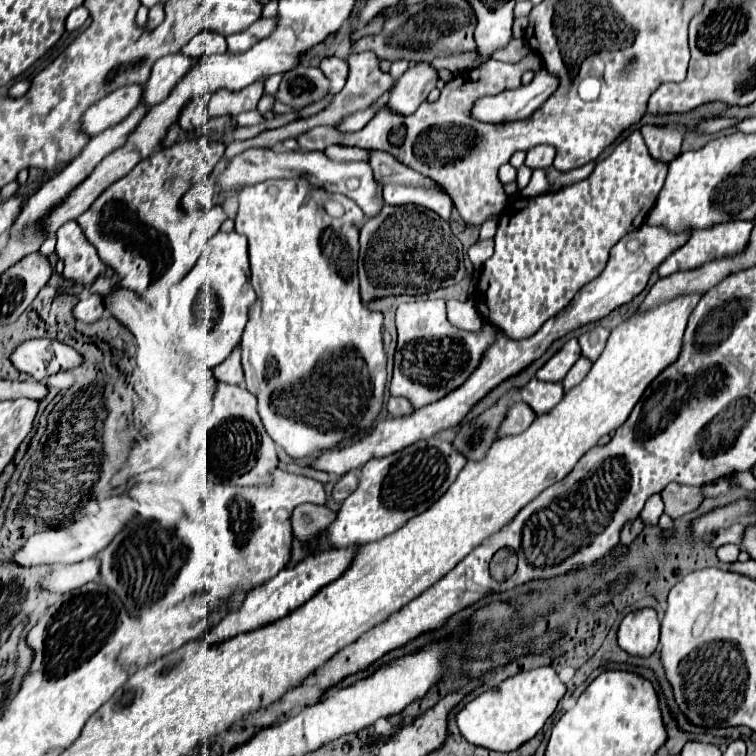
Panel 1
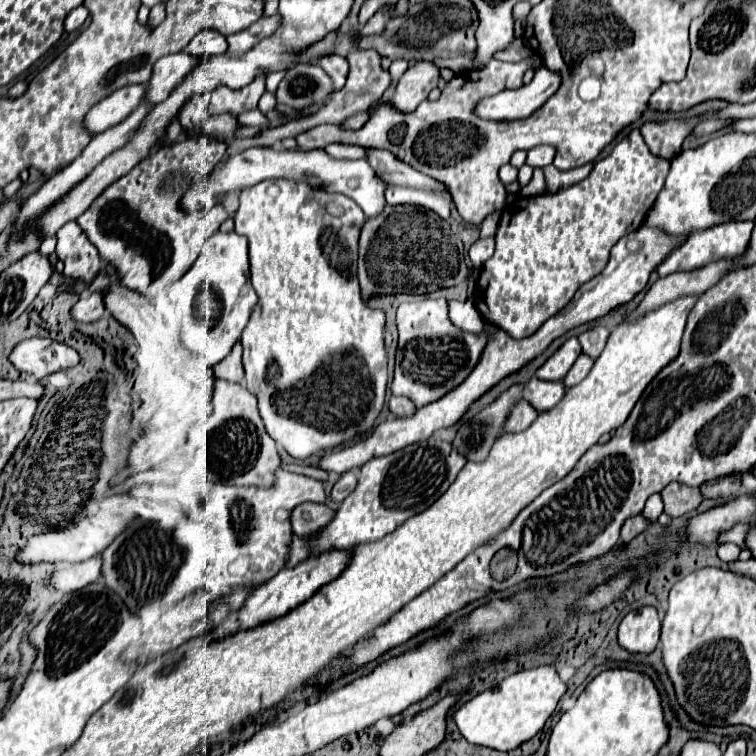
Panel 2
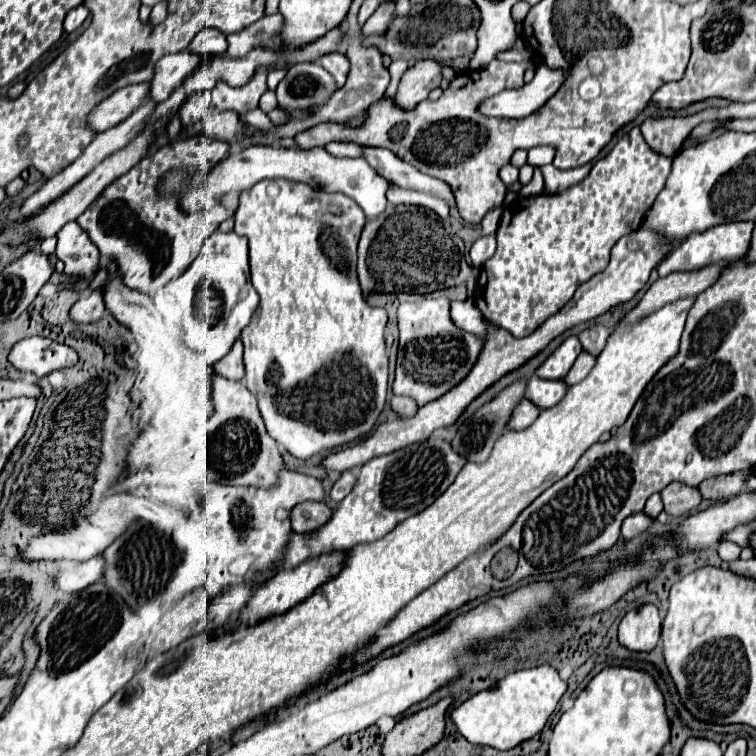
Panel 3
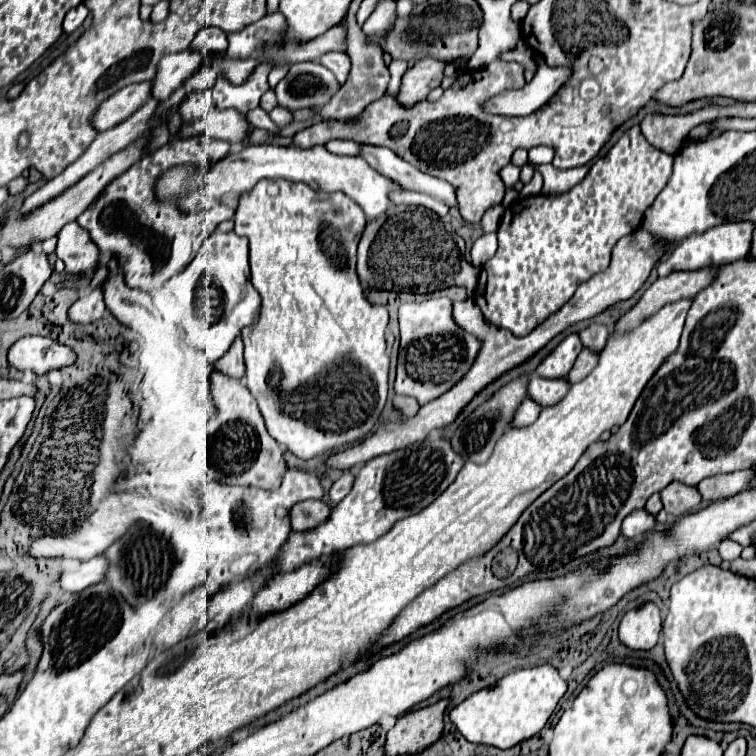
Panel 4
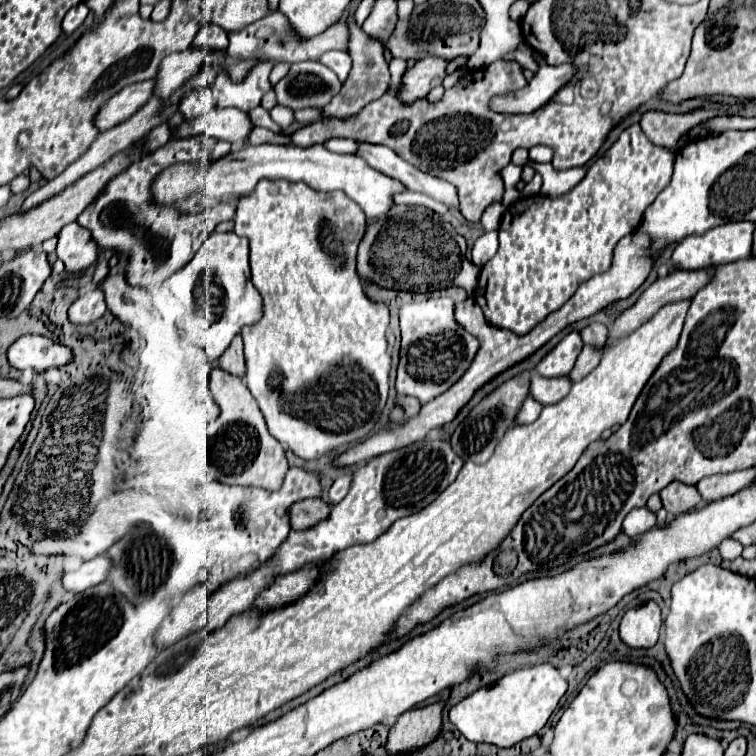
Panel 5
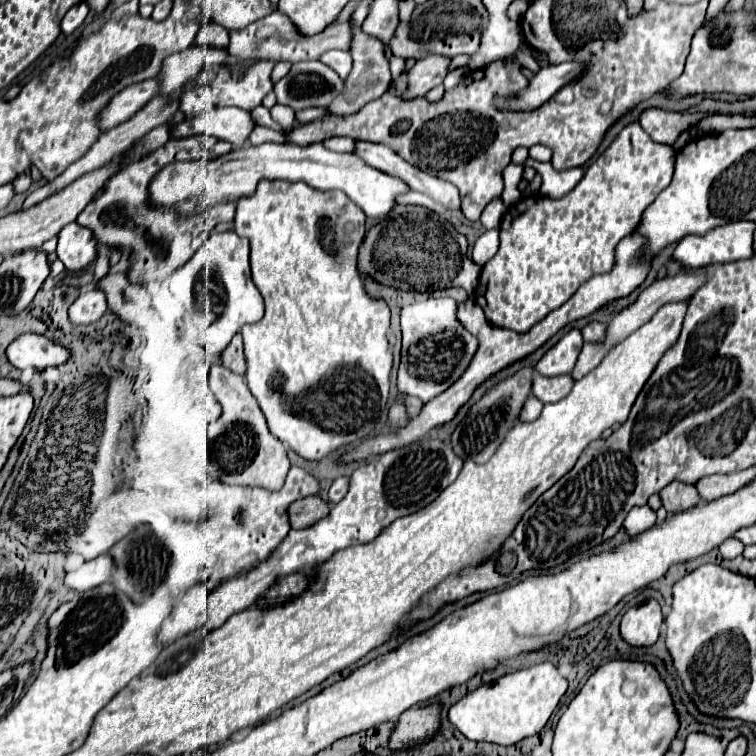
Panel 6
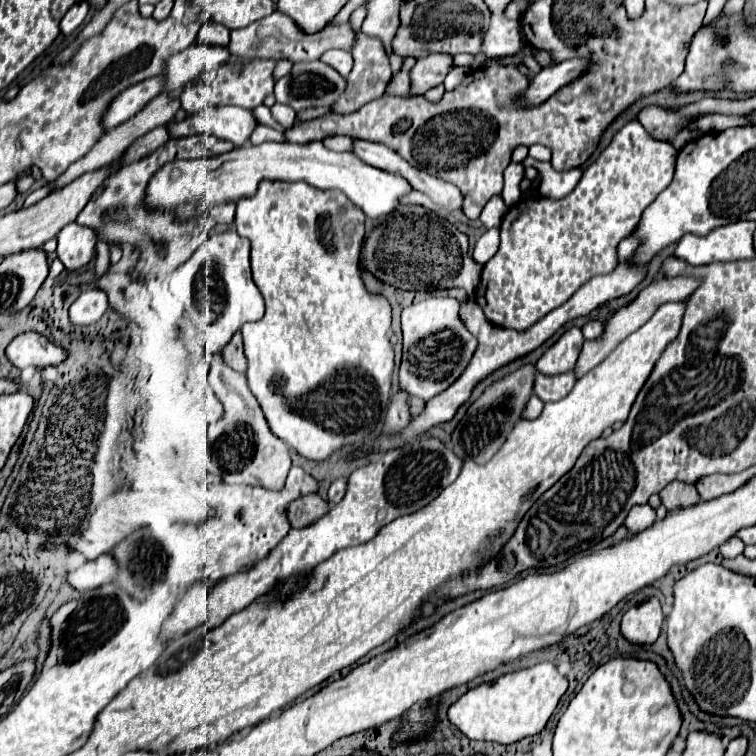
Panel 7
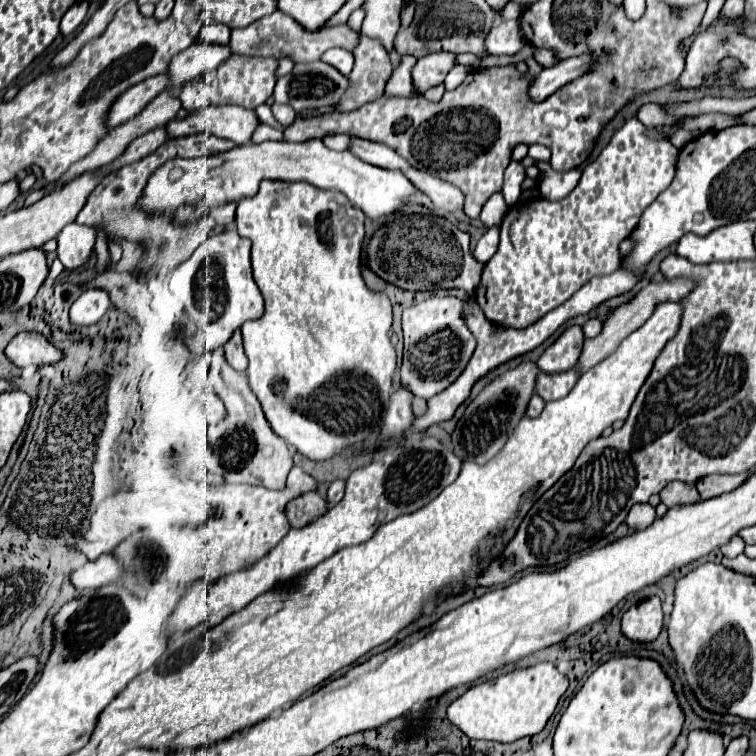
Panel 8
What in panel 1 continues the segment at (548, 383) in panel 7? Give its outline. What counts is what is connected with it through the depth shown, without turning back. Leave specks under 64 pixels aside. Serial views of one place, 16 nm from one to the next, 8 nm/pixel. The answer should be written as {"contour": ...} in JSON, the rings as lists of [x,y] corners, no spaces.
{"contour":[[[535,376],[522,388],[522,400],[534,410],[536,416],[550,412],[564,396],[560,382],[542,382]]]}

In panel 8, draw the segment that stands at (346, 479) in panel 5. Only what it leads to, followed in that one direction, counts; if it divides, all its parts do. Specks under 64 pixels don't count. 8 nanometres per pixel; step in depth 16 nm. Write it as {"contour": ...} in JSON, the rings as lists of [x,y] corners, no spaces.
{"contour":[[[334,480],[330,484],[330,488],[328,488],[328,506],[334,506],[336,502],[342,500],[342,496],[344,496],[344,484],[346,484],[346,480]]]}

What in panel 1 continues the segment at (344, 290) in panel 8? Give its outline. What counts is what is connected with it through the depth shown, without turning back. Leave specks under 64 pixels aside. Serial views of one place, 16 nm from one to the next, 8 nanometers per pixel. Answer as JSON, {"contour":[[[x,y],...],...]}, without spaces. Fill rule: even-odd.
{"contour":[[[268,180],[264,184],[252,184],[244,186],[238,194],[238,214],[236,214],[236,232],[244,234],[248,238],[248,254],[250,254],[250,270],[252,270],[252,286],[256,290],[256,302],[250,306],[248,324],[242,336],[242,370],[244,370],[244,382],[246,390],[252,392],[258,398],[258,414],[262,418],[262,424],[268,432],[268,436],[284,448],[284,452],[292,458],[304,458],[312,454],[320,454],[324,450],[334,448],[342,438],[352,436],[358,428],[368,428],[374,424],[380,408],[382,408],[382,390],[386,384],[386,354],[382,348],[382,314],[370,312],[362,300],[360,300],[360,288],[358,288],[358,272],[356,272],[356,260],[358,260],[358,234],[360,224],[364,220],[364,212],[354,204],[354,200],[348,200],[340,194],[328,194],[314,190],[306,180]],[[324,200],[336,200],[344,206],[344,216],[332,218],[324,212],[322,204]]]}

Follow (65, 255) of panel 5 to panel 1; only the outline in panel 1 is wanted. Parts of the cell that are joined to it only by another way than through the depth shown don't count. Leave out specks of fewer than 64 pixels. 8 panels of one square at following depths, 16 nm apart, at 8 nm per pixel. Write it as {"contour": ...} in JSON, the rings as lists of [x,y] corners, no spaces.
{"contour":[[[74,220],[62,224],[56,232],[56,238],[56,254],[64,262],[64,278],[90,288],[96,278],[106,272],[106,266],[98,258],[96,248],[88,244],[78,222]]]}

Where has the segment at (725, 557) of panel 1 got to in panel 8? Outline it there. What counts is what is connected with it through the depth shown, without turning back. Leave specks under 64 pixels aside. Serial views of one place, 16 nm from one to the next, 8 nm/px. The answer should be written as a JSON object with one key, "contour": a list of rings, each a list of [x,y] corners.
{"contour":[[[730,538],[726,544],[722,544],[720,546],[720,552],[726,556],[726,558],[734,558],[734,556],[738,556],[738,554],[742,554],[744,552],[744,542],[740,540],[740,538]]]}

